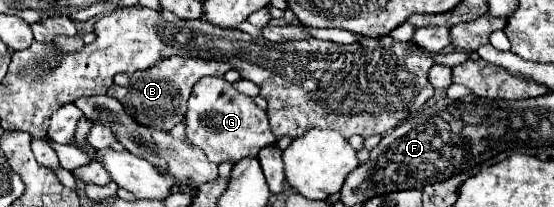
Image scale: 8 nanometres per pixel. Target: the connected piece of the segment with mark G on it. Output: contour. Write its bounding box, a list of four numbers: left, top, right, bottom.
[185,77,277,163]

